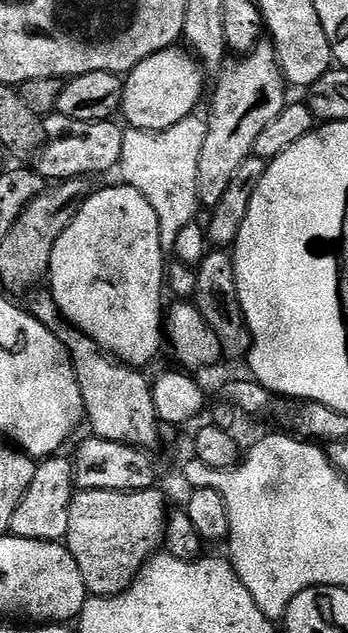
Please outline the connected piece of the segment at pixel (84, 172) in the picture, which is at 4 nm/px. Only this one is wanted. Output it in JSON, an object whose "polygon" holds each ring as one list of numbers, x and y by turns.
{"polygon":[[53,113,45,117,42,122,44,137,46,141,38,151,38,157,34,162,36,173,45,180,63,180,66,178,88,178,92,174,104,174,107,170,115,171,120,165,122,156,123,136,125,131,116,127,115,121,107,122,83,122,82,120,70,120,66,116]]}

